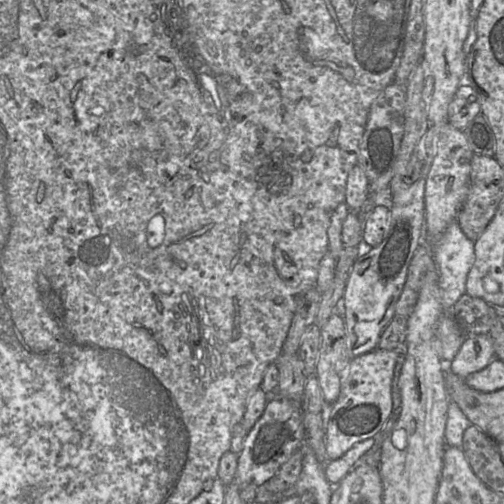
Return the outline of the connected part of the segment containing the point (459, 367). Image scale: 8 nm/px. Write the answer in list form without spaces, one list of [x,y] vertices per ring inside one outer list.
[[[490,335],[466,337],[449,369],[465,379],[468,375],[485,368],[494,358],[494,347]]]

